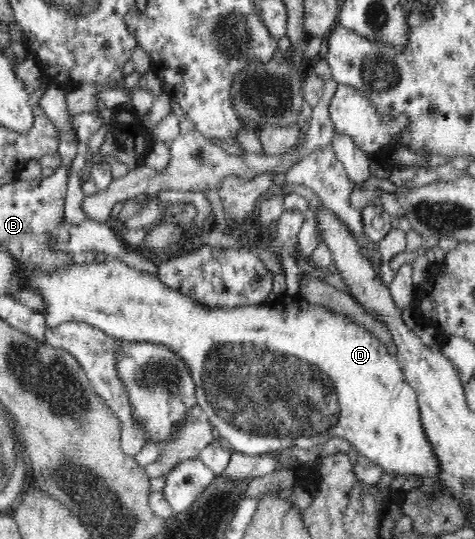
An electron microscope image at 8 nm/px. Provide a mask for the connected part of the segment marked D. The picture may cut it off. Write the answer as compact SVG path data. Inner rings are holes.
M108 258L107 261L97 263L96 261L86 264L84 260L78 259L76 262L52 266L48 271L42 271L38 267L32 267L30 277L24 275L28 271L22 265L22 276L24 281L18 283L20 289L31 289L35 295L41 297L43 303L44 323L47 328L54 329L62 323L77 321L90 324L93 328L98 328L105 335L112 336L113 340L123 342L152 342L160 346L168 346L174 354L180 355L184 362L191 367L191 373L196 383L196 401L203 410L203 417L218 429L221 437L224 437L231 447L240 453L249 456L260 455L276 450L286 449L286 447L300 447L310 449L314 445L322 444L331 437L341 437L347 439L351 446L356 448L356 452L366 456L372 463L380 466L384 473L396 473L396 475L416 475L422 481L422 491L426 493L438 493L438 479L441 479L440 461L435 457L431 449L431 442L428 441L427 433L422 426L421 412L417 405L417 394L414 389L405 381L404 373L394 355L390 354L387 345L381 342L372 332L354 323L348 316L340 314L334 310L310 304L300 295L290 295L285 292L279 295L269 304L254 304L252 309L232 309L232 313L204 313L204 309L196 309L192 301L184 301L180 293L172 293L172 289L160 283L157 276L151 273L142 273L134 269L119 259Z

